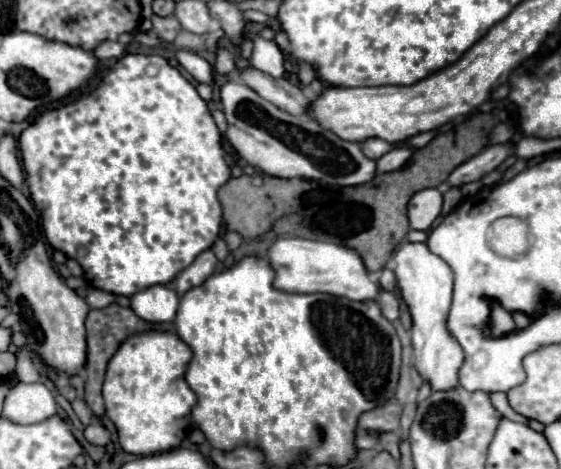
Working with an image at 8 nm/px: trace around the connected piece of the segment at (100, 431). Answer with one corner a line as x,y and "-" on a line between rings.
92,421
92,423
86,425
86,429
84,429
84,439
86,439
88,443
92,443
92,445
104,447
104,445
110,441
110,433
106,431
106,427
104,427
102,423

